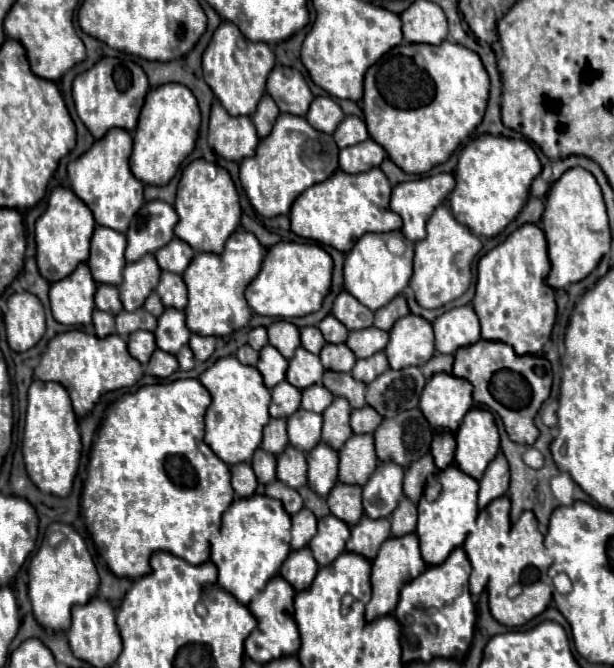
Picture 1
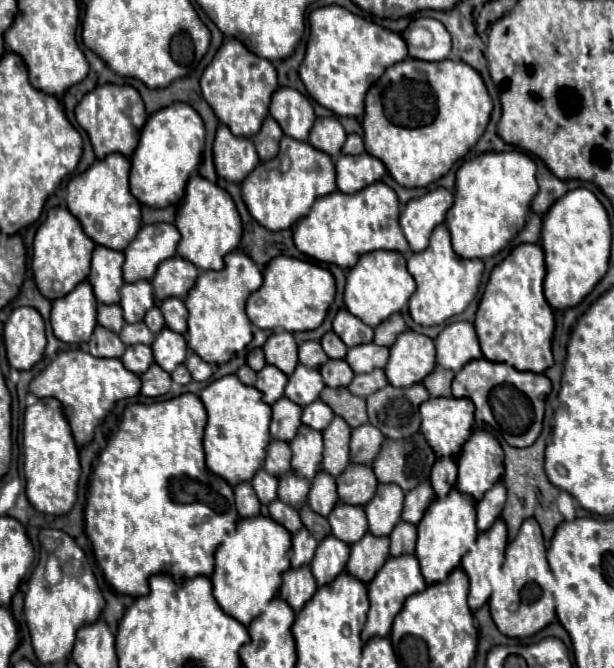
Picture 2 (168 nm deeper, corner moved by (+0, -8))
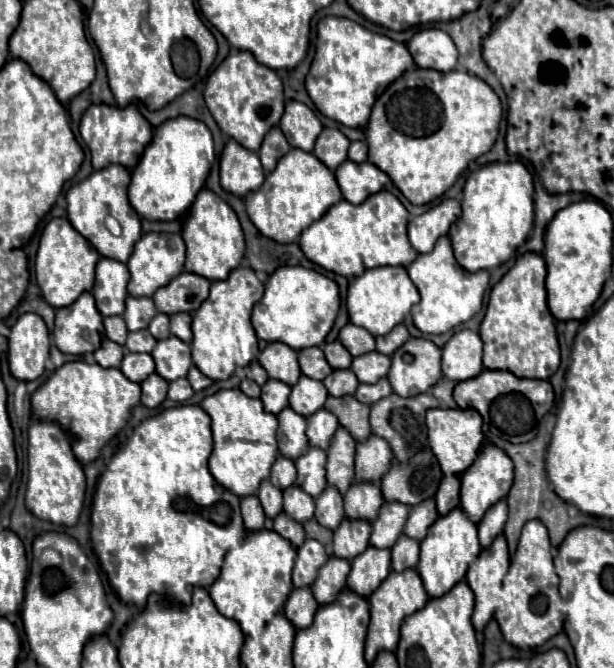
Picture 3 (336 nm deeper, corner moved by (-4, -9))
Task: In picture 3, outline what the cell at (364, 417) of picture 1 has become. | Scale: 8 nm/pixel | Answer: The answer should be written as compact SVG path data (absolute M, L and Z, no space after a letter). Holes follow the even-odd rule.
M371 434L365 442L357 444L355 454L355 478L361 482L377 482L389 470L393 452L387 446L387 440Z

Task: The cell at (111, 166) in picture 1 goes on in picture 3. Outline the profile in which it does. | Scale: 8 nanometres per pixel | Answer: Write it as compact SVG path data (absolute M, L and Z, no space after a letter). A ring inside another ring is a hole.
M111 164L107 168L95 170L67 192L67 218L73 228L85 236L101 256L115 258L119 262L127 262L135 242L141 238L141 216L133 210L127 198L129 182L129 170L125 166Z

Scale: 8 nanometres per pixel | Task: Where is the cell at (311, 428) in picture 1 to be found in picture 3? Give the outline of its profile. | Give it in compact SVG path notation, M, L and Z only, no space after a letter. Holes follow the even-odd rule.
M309 446L297 460L297 484L307 490L313 498L319 496L327 482L325 482L325 462L327 462L327 452L319 446Z

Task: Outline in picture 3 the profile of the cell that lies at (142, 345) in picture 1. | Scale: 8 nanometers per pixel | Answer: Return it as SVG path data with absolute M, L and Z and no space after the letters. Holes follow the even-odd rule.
M127 352L121 362L121 372L133 382L143 382L149 374L155 372L155 362L153 362L151 354Z

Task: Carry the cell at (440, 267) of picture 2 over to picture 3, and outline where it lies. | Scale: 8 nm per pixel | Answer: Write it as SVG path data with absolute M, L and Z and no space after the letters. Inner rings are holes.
M441 236L427 256L417 256L411 266L407 268L413 284L417 286L421 300L411 308L411 316L415 326L425 334L443 334L457 324L467 322L471 316L475 316L483 306L483 296L489 286L489 272L479 270L479 274L467 274L453 256L451 242L447 236Z

